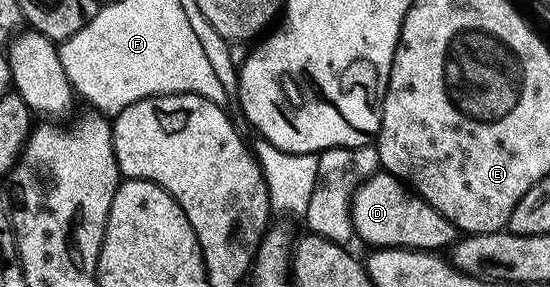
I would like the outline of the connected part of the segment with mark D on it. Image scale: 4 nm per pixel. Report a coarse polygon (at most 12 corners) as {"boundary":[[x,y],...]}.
{"boundary":[[402,180],[358,187],[353,230],[368,246],[439,251],[457,227]]}

